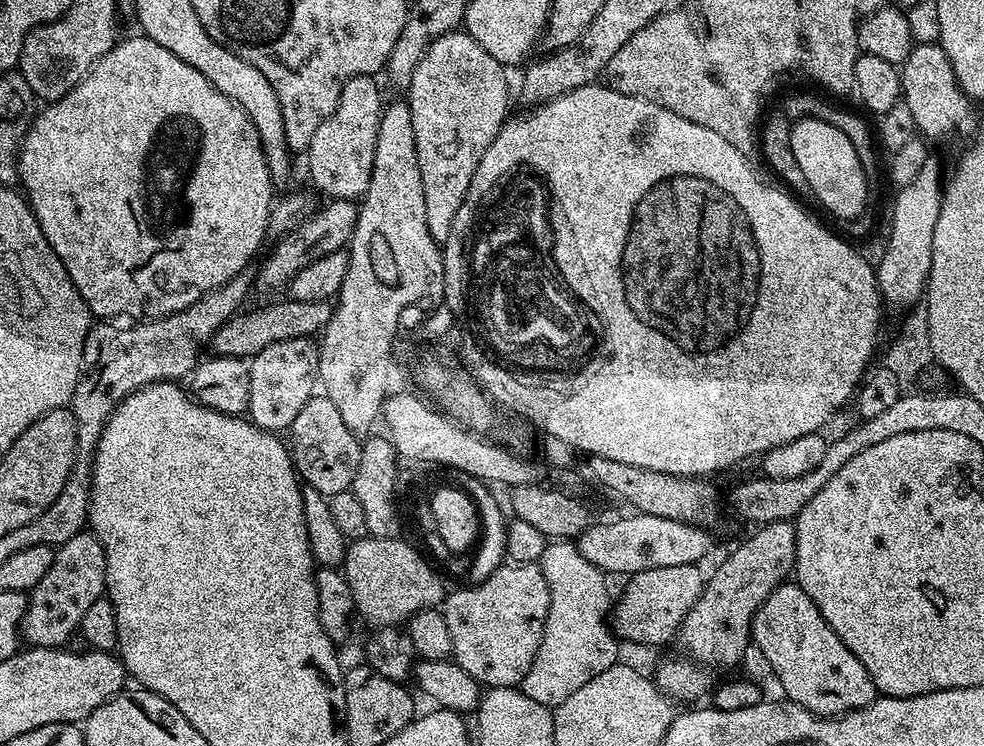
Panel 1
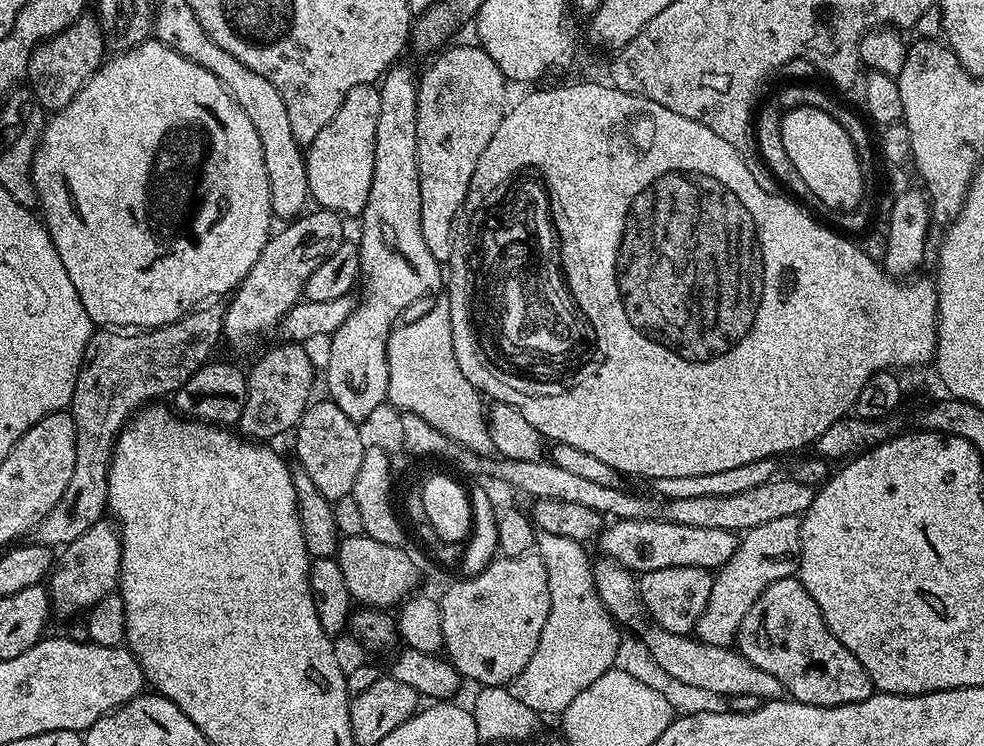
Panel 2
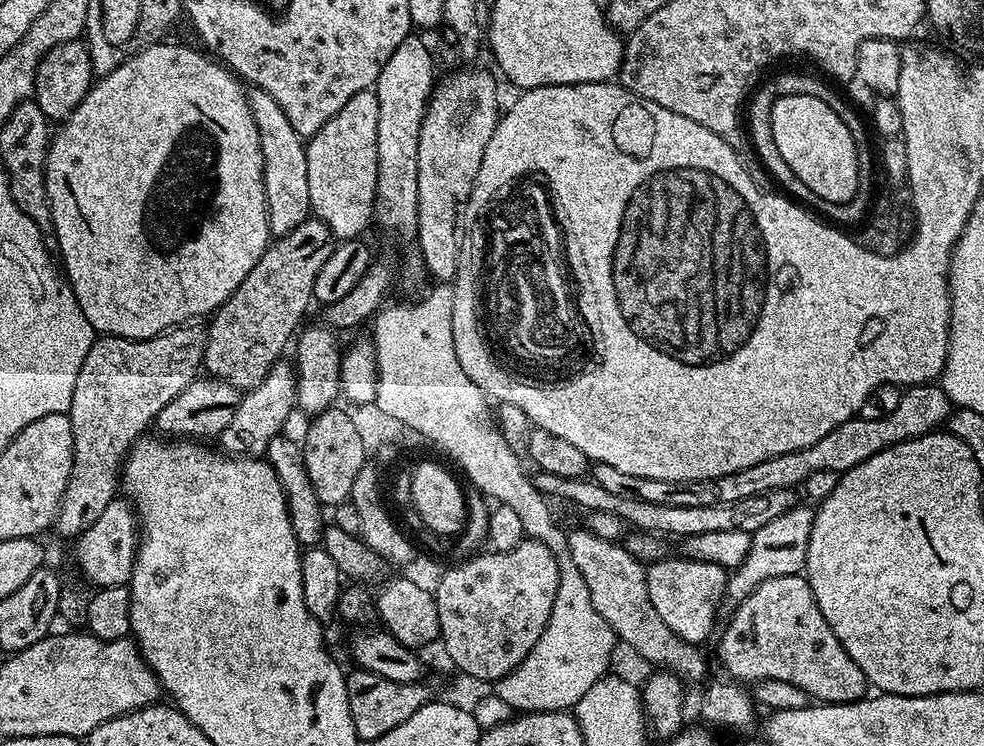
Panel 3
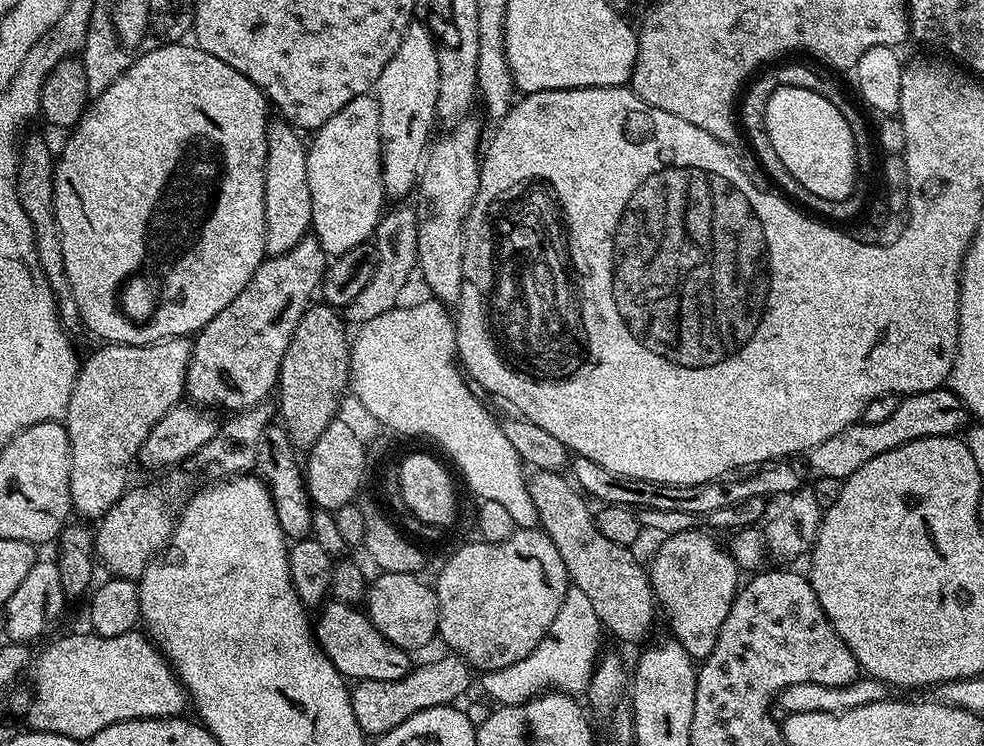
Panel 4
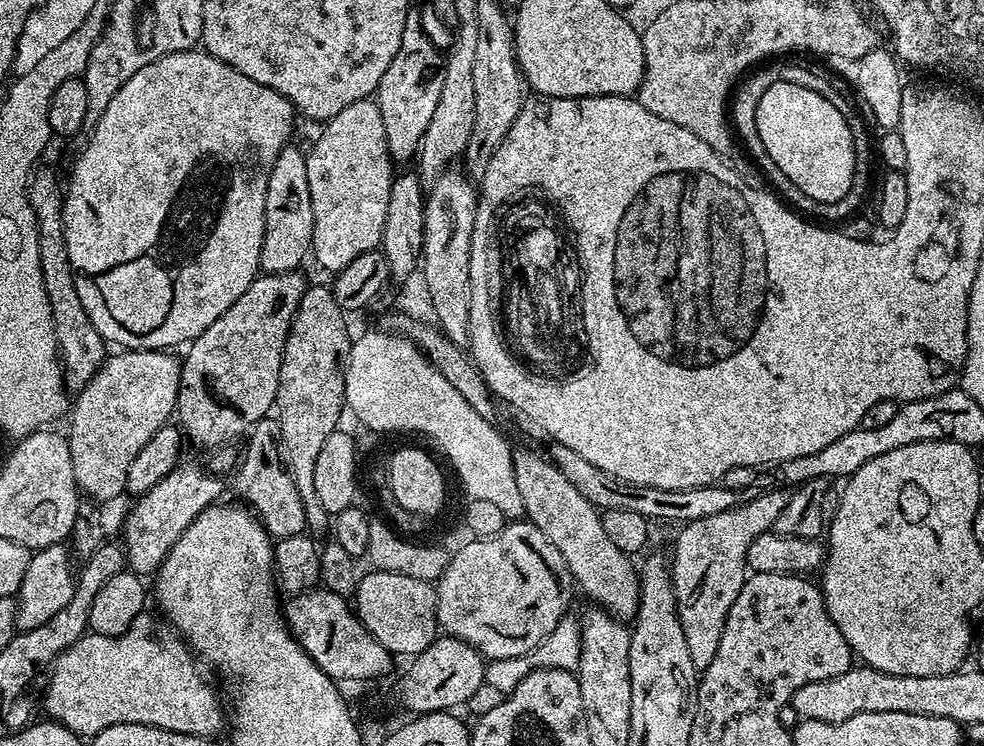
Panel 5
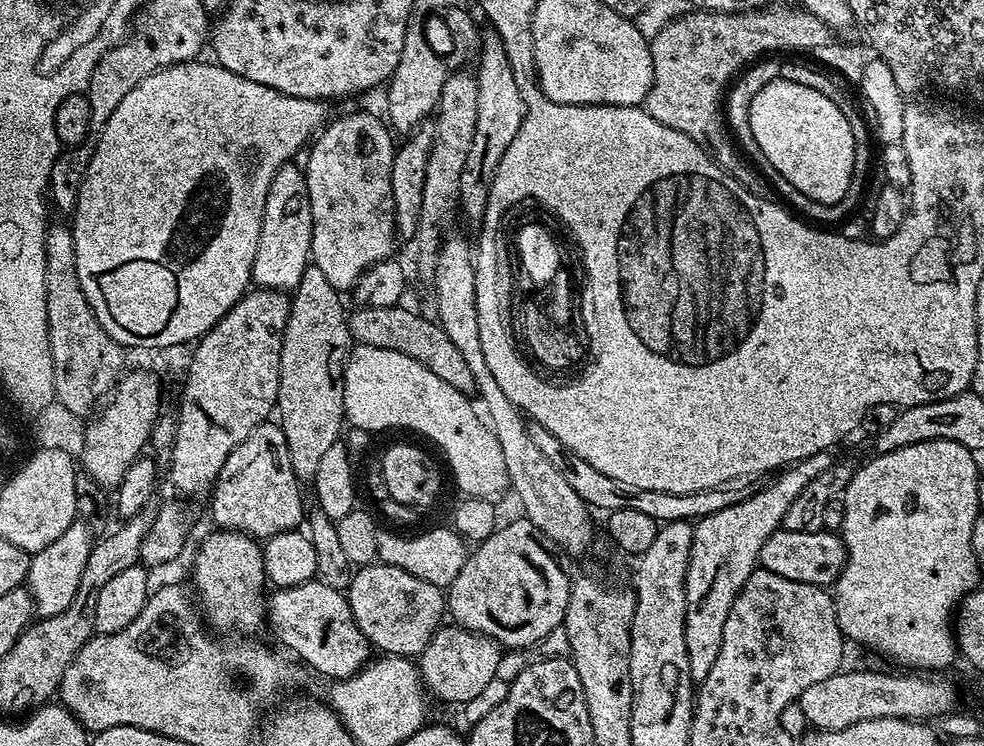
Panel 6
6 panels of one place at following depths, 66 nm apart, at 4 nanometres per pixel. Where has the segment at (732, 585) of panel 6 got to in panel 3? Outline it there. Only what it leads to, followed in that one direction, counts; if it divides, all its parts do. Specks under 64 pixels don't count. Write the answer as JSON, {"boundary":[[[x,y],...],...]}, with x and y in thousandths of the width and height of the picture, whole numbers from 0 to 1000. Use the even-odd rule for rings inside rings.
{"boundary":[[[679,743],[674,751],[658,757],[657,791],[661,796],[661,807],[664,810],[665,818],[669,818],[669,828],[673,828],[673,834],[677,834],[677,839],[681,839],[681,845],[685,845],[685,850],[689,850],[689,855],[702,863],[714,865],[715,857],[723,850],[724,840],[728,836],[728,819],[731,818],[732,808],[737,808],[740,775],[741,768],[737,761],[726,753],[709,753],[694,743],[688,743],[688,745]]]}

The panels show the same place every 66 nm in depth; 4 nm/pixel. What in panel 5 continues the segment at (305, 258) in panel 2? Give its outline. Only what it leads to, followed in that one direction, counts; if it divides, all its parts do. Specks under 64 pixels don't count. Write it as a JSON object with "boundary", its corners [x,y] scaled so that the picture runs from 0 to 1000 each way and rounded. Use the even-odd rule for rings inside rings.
{"boundary":[[[308,363],[270,365],[260,371],[260,375],[222,426],[214,437],[209,437],[201,453],[190,462],[191,473],[185,477],[183,489],[183,521],[179,535],[178,562],[191,584],[206,603],[214,603],[225,598],[235,597],[249,583],[264,563],[269,562],[277,551],[283,528],[283,507],[287,491],[287,475],[291,464],[291,453],[295,442],[295,432],[303,416],[303,405],[307,405],[307,394],[311,385]]]}

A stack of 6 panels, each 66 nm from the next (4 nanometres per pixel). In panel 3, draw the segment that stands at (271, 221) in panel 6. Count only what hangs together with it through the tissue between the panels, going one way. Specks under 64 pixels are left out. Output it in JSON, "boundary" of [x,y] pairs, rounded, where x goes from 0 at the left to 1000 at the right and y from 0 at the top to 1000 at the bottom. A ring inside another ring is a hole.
{"boundary":[[[257,117],[252,123],[252,141],[258,153],[258,169],[262,169],[262,190],[266,196],[268,213],[268,253],[272,277],[272,308],[277,318],[295,314],[299,303],[314,294],[315,244],[311,240],[311,188],[295,169],[287,142],[270,126],[270,121]]]}

